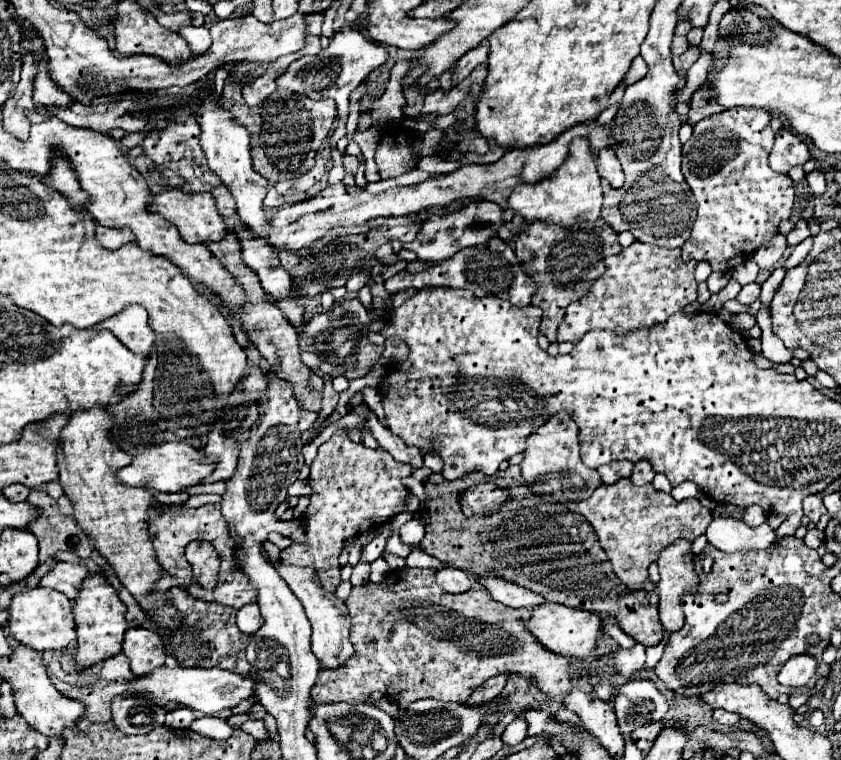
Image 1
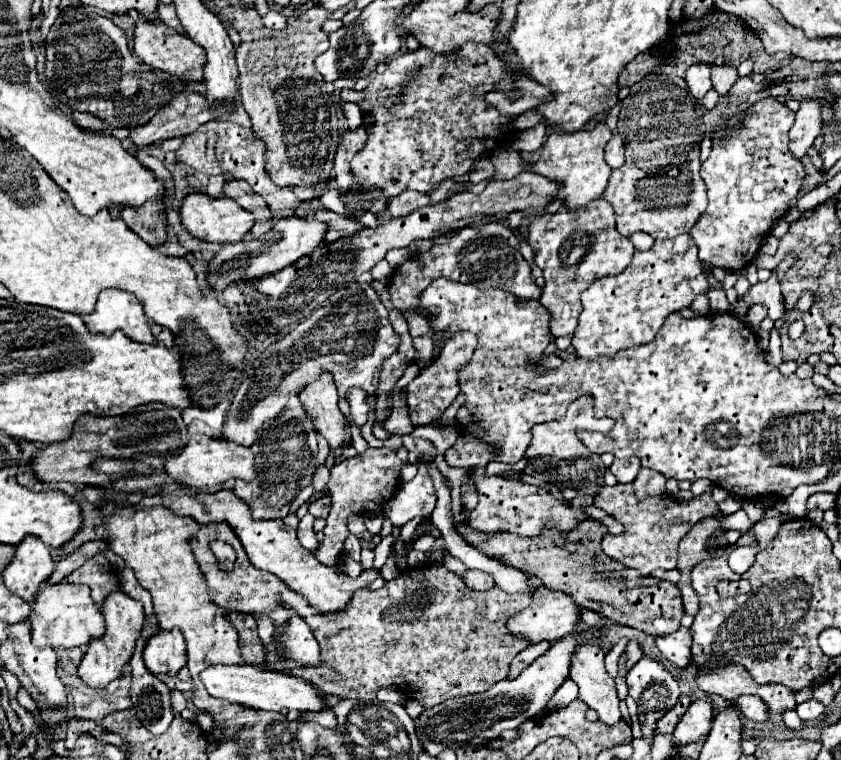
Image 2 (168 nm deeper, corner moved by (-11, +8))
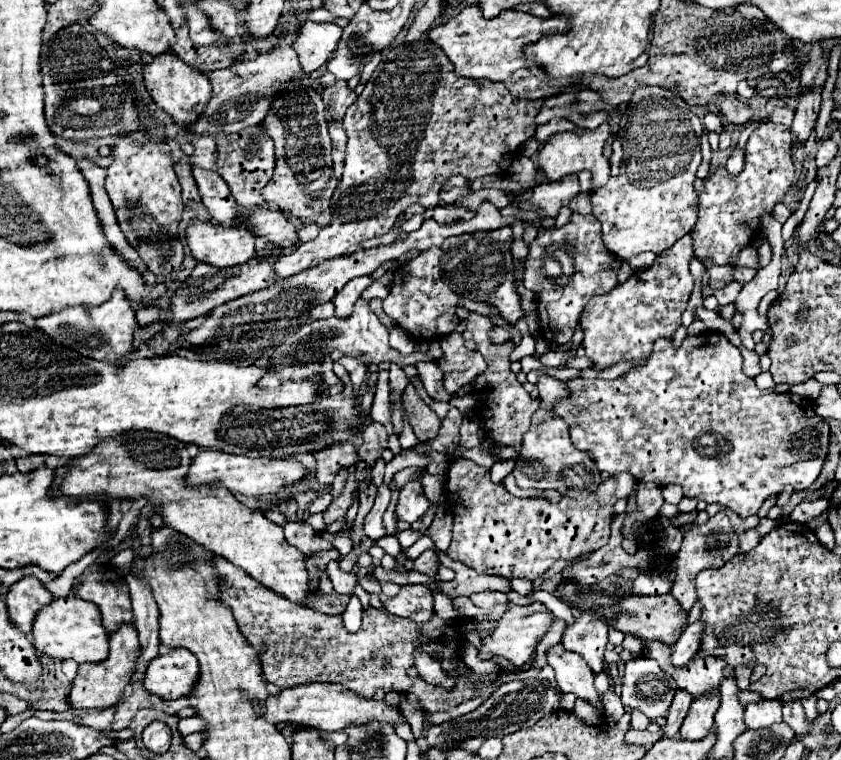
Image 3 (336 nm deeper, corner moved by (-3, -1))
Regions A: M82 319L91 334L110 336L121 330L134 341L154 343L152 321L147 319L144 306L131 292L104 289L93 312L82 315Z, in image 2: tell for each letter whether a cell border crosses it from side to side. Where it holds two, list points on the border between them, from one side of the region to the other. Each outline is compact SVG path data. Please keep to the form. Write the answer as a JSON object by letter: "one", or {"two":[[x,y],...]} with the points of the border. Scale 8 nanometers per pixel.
{"A":"one"}

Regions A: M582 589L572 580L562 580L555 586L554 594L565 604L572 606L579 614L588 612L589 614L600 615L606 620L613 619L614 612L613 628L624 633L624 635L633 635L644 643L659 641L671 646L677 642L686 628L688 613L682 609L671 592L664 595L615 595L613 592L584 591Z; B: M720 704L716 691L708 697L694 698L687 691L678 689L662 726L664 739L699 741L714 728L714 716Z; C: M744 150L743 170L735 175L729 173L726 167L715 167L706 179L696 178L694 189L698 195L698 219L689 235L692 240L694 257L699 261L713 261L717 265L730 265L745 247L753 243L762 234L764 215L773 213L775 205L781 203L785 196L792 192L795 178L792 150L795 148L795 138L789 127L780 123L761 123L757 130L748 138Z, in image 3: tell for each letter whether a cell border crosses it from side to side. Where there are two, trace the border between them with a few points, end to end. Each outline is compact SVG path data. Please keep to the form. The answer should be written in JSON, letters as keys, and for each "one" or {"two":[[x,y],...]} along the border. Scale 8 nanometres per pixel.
{"A":"one","B":{"two":[[694,698],[690,702],[690,706],[680,725],[677,733],[678,737]]},"C":"one"}

